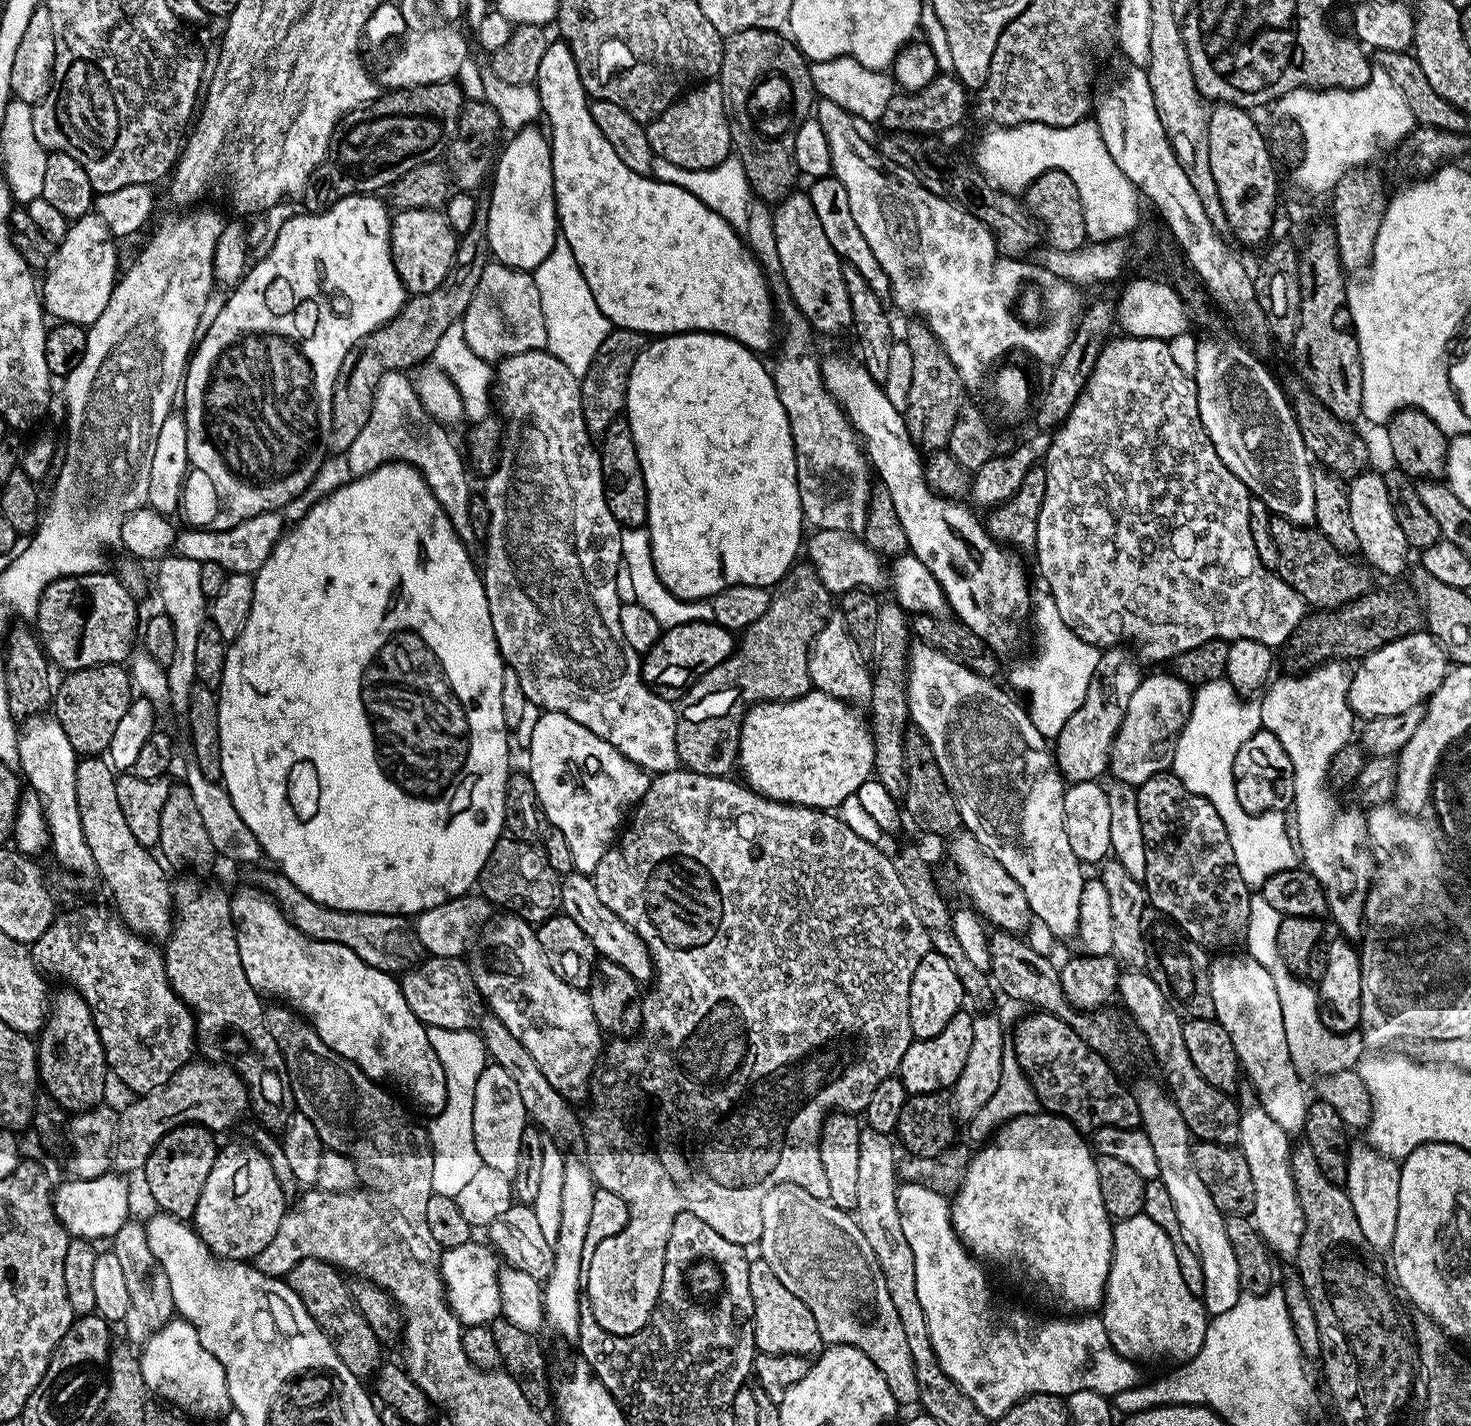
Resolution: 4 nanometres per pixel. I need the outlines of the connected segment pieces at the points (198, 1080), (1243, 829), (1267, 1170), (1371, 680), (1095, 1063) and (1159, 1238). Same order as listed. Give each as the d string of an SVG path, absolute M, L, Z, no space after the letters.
M196 1058L175 1072L161 1088L155 1088L153 1092L143 1093L125 1112L121 1111L116 1125L116 1135L114 1137L114 1168L117 1173L131 1174L130 1172L143 1169L146 1158L154 1150L154 1146L170 1130L174 1130L183 1124L200 1124L213 1134L221 1134L240 1115L250 1108L248 1098L248 1087L240 1079L236 1069L224 1062L205 1062L203 1059Z
M1227 678L1199 685L1192 697L1192 709L1188 715L1188 720L1184 724L1183 730L1180 731L1180 737L1176 740L1171 771L1182 782L1182 786L1186 786L1186 790L1206 798L1214 806L1214 810L1218 810L1218 814L1228 831L1236 865L1242 870L1249 870L1248 868L1268 868L1266 870L1294 868L1298 864L1298 848L1290 835L1289 821L1288 824L1284 821L1285 813L1261 812L1253 814L1244 811L1238 802L1236 787L1232 781L1232 767L1234 766L1236 751L1240 749L1242 742L1246 742L1255 732L1261 731L1261 718L1262 710L1260 709L1259 699L1245 698L1237 692L1235 686Z
M1252 1102L1240 1113L1240 1138L1238 1147L1250 1166L1250 1178L1254 1178L1254 1210L1250 1217L1262 1238L1277 1257L1295 1258L1300 1252L1304 1233L1304 1215L1298 1202L1298 1190L1292 1173L1292 1150L1290 1135L1278 1126L1260 1103Z
M1414 630L1363 657L1355 668L1351 673L1348 705L1357 717L1364 716L1365 721L1370 721L1386 714L1402 714L1410 706L1427 702L1447 678L1450 661L1427 630Z
M1043 1010L1030 1014L1017 1021L1012 1049L1036 1092L1039 1107L1069 1120L1078 1131L1088 1134L1106 1126L1140 1128L1138 1102L1131 1091L1124 1092L1119 1078L1112 1073L1113 1065L1086 1046L1065 1020Z
M1141 1214L1115 1221L1112 1232L1112 1266L1108 1285L1104 1287L1102 1319L1110 1346L1120 1356L1133 1362L1160 1360L1163 1356L1168 1360L1187 1362L1196 1357L1198 1350L1202 1350L1210 1319L1204 1309L1203 1299L1186 1290L1186 1282L1182 1282L1182 1270L1178 1270L1174 1246L1166 1230L1162 1230L1158 1222L1150 1222L1148 1216Z

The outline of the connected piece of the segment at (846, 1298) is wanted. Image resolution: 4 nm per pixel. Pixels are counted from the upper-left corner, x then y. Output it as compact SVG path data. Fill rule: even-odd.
M774 1186L760 1202L759 1248L759 1259L766 1261L770 1270L778 1274L782 1286L806 1302L810 1314L814 1314L825 1345L849 1344L862 1350L862 1354L866 1354L866 1358L870 1358L870 1362L882 1370L886 1386L890 1386L890 1394L894 1394L897 1405L915 1405L919 1401L916 1363L910 1352L910 1342L906 1340L906 1330L902 1328L902 1318L898 1318L894 1298L890 1298L882 1266L851 1211L836 1208L831 1200L810 1194L810 1190L802 1190L802 1186Z

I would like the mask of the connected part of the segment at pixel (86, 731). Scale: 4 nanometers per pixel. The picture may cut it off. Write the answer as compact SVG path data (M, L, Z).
M123 663L99 664L69 672L63 678L65 680L58 684L54 692L54 715L62 730L66 730L70 746L74 746L81 757L107 753L118 721L126 715L134 699L129 669Z

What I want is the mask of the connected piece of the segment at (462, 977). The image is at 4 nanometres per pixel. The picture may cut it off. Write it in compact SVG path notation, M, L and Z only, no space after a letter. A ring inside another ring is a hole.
M428 956L403 973L399 982L406 1006L410 1006L410 1010L414 1010L417 1018L428 1028L459 1032L471 1025L468 1023L478 1005L478 993L476 983L472 980L471 967L461 957Z

